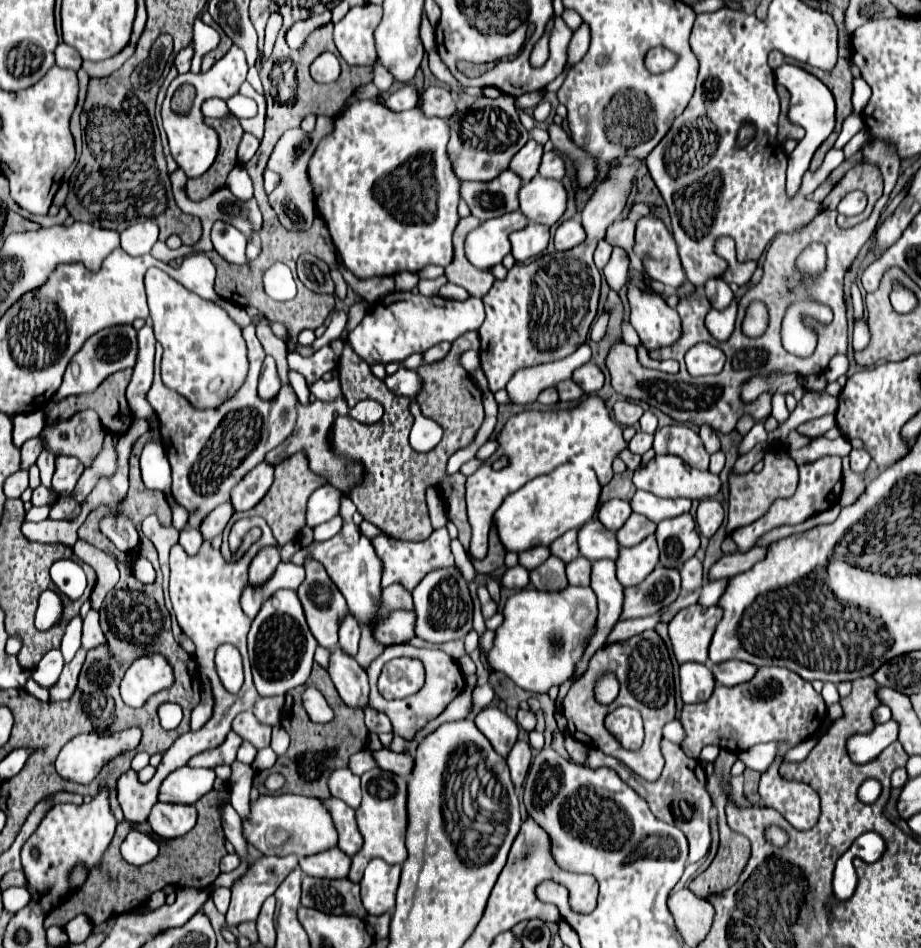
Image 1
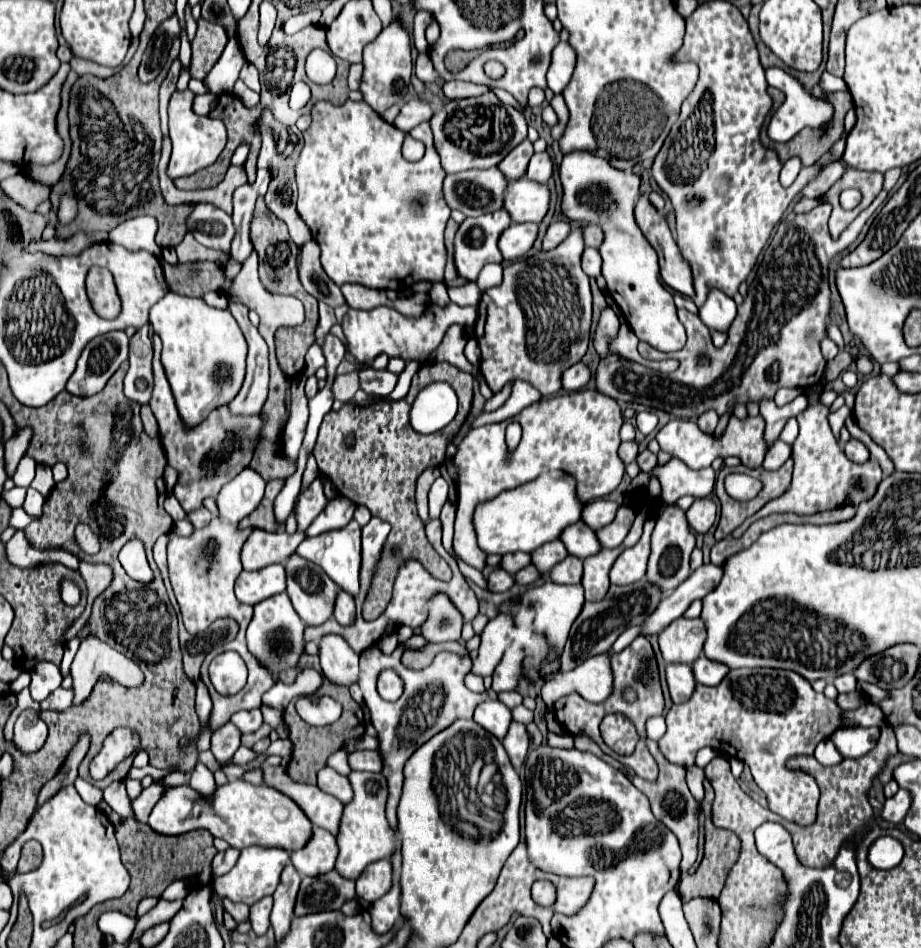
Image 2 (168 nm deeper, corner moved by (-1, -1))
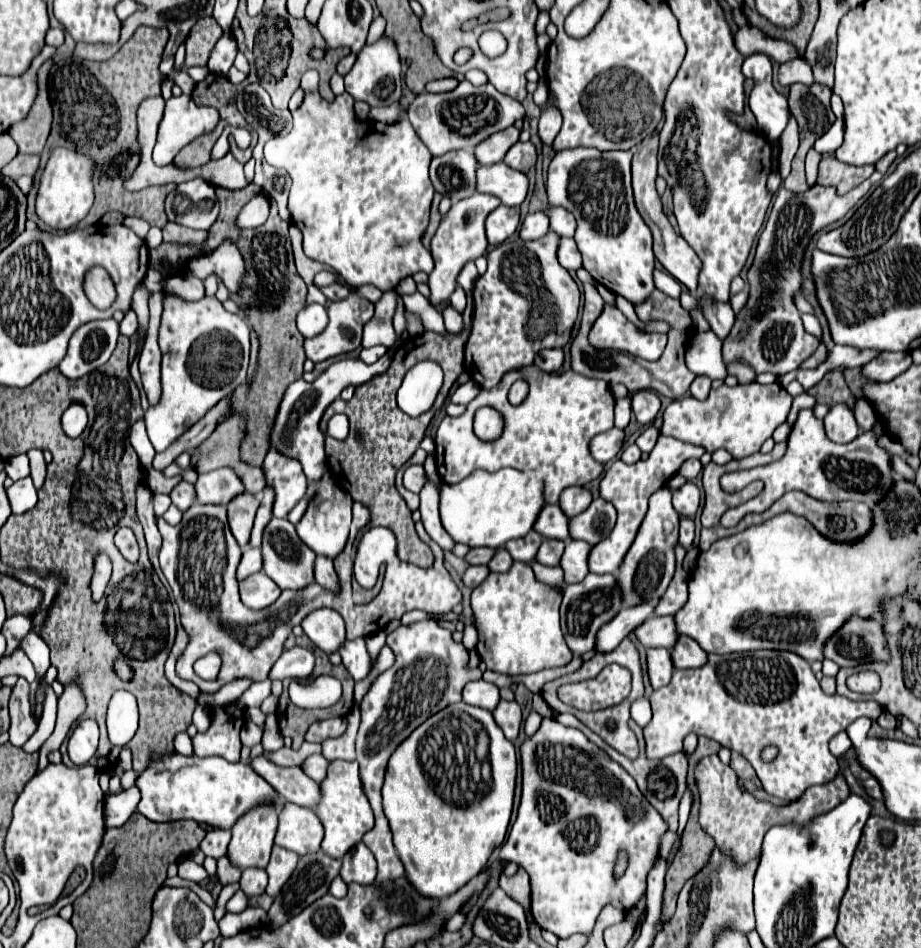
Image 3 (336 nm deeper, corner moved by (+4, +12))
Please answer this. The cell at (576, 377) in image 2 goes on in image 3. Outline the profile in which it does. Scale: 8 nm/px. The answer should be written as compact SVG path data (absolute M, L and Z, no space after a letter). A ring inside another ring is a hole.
M553 348L553 350L541 350L541 354L537 354L537 364L535 366L539 366L545 372L557 372L557 370L561 370L563 362L565 362L563 350Z

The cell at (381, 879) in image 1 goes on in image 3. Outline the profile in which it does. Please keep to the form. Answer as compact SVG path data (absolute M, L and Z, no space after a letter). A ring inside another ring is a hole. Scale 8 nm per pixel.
M359 842L349 854L345 854L343 858L343 866L341 866L341 878L351 884L373 884L377 876L377 862L373 852Z

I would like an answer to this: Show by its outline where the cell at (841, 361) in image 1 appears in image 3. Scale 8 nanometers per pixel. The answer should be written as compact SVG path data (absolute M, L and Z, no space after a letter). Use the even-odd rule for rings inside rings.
M803 314L801 318L803 318L803 324L805 324L805 330L807 330L809 334L813 334L813 336L821 342L821 340L823 340L823 330L821 330L819 320L817 320L813 314Z

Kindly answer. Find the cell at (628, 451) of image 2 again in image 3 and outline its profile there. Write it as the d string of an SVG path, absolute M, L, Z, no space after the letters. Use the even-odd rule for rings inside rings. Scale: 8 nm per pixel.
M611 428L609 432L599 434L597 438L593 438L591 454L599 462L609 462L609 460L613 460L621 452L623 440L625 440L625 432L619 430L619 428Z

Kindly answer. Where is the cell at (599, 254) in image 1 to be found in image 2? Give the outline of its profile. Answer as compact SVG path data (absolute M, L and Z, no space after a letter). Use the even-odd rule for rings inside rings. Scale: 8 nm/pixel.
M584 249L582 253L582 271L586 271L586 275L590 279L596 279L600 275L600 255L598 249Z

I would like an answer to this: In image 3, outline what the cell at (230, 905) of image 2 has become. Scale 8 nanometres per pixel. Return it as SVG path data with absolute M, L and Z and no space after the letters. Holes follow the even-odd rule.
M221 858L221 860L217 862L217 878L219 878L219 882L221 882L223 886L227 886L227 884L239 882L241 872L239 872L237 868L229 866L229 860L227 860L227 858Z

